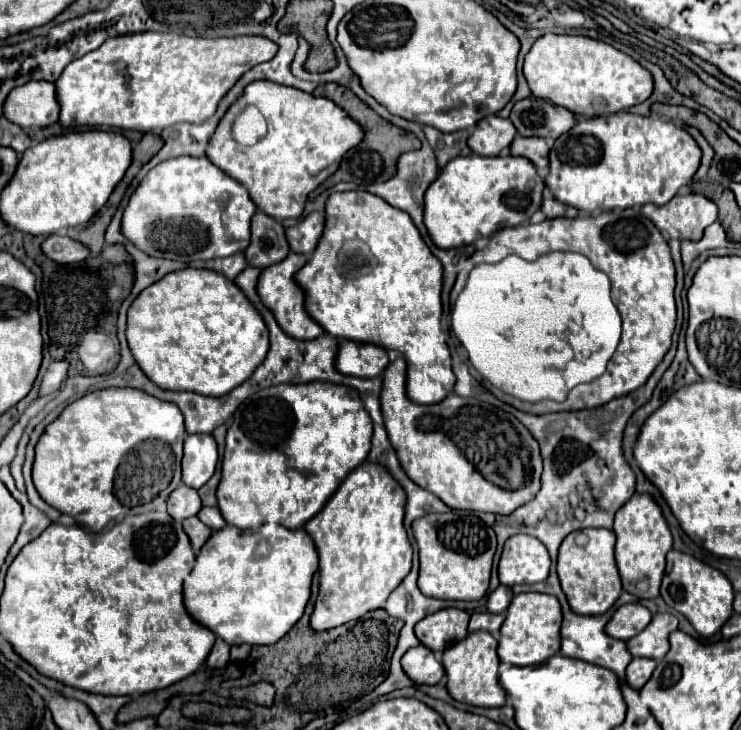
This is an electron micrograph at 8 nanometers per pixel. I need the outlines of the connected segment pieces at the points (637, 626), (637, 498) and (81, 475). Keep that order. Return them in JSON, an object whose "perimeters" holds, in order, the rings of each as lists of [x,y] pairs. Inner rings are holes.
{"perimeters":[[[[624,604],[616,610],[606,632],[616,640],[630,640],[632,636],[640,634],[652,620],[652,612],[642,604]]],[[[634,494],[616,512],[614,532],[618,536],[618,540],[616,540],[616,564],[618,564],[618,570],[620,570],[620,576],[622,576],[624,590],[630,592],[630,594],[636,594],[638,598],[656,598],[658,588],[660,588],[660,580],[662,580],[662,574],[664,574],[664,566],[666,566],[666,554],[672,548],[672,534],[668,530],[662,508],[658,506],[658,502],[650,494]]],[[[134,388],[96,390],[68,404],[64,412],[46,426],[44,434],[36,444],[36,460],[32,468],[34,486],[50,506],[58,508],[64,514],[74,516],[80,524],[84,524],[84,528],[92,532],[100,532],[110,520],[116,520],[118,516],[142,514],[154,510],[164,502],[176,470],[176,460],[178,460],[176,442],[184,442],[184,438],[186,438],[186,428],[184,428],[182,412],[176,408],[174,402],[158,400],[148,392]],[[138,448],[142,448],[142,452],[136,460],[142,462],[140,470],[144,470],[144,480],[136,484],[128,476],[128,482],[124,480],[124,490],[114,490],[118,468],[124,456],[128,456],[130,452],[134,454]]]]}

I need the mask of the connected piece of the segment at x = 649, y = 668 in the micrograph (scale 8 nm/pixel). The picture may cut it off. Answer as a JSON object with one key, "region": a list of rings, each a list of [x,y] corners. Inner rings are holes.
{"region":[[[634,658],[626,668],[626,680],[632,688],[642,688],[656,668],[656,660],[650,658]]]}

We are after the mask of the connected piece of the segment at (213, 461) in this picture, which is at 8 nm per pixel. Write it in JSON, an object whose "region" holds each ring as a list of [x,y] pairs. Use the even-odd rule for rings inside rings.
{"region":[[[194,434],[184,442],[182,478],[186,486],[202,488],[218,464],[218,444],[212,434]]]}

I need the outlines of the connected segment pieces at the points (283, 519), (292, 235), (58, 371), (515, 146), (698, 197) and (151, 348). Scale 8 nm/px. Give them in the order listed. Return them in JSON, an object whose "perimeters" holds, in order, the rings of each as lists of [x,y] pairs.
{"perimeters":[[[[310,382],[310,384],[280,384],[280,386],[270,386],[270,388],[258,390],[256,394],[252,394],[238,406],[238,410],[234,412],[232,426],[228,428],[226,450],[224,450],[224,460],[222,460],[222,480],[218,484],[218,508],[228,524],[238,526],[242,530],[258,528],[268,520],[276,520],[278,524],[282,524],[290,530],[300,528],[312,516],[316,516],[318,510],[322,510],[322,506],[338,490],[342,480],[348,476],[348,472],[352,472],[358,464],[366,462],[368,452],[370,452],[370,440],[372,440],[372,418],[366,412],[366,408],[358,396],[358,390],[352,386],[338,386],[338,384],[330,384],[330,382]]],[[[322,212],[308,214],[296,226],[286,230],[290,250],[304,254],[304,256],[310,256],[314,252],[314,248],[318,246],[322,232],[324,232],[324,214]]],[[[54,360],[54,362],[50,364],[50,368],[48,368],[48,372],[46,372],[44,380],[42,380],[40,396],[52,394],[52,392],[56,392],[56,390],[62,386],[62,382],[64,382],[66,376],[68,376],[68,366],[70,366],[70,364],[68,364],[66,360]]],[[[516,136],[514,142],[512,142],[512,154],[532,160],[536,168],[546,168],[550,148],[548,148],[546,140],[542,140],[540,137]]],[[[702,194],[674,196],[664,206],[646,204],[642,212],[650,216],[654,224],[658,224],[666,238],[680,240],[700,240],[704,228],[710,226],[718,216],[716,204]]],[[[184,268],[166,274],[134,300],[128,310],[126,338],[138,366],[166,390],[192,390],[224,396],[264,362],[270,334],[246,294],[224,274]]]]}

